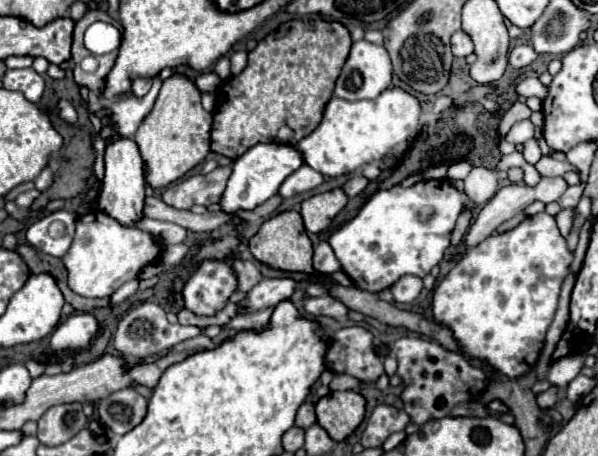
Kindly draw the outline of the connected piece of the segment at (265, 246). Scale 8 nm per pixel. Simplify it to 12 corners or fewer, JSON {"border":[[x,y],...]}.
{"border":[[297,211],[265,221],[251,255],[275,269],[313,273]]}

